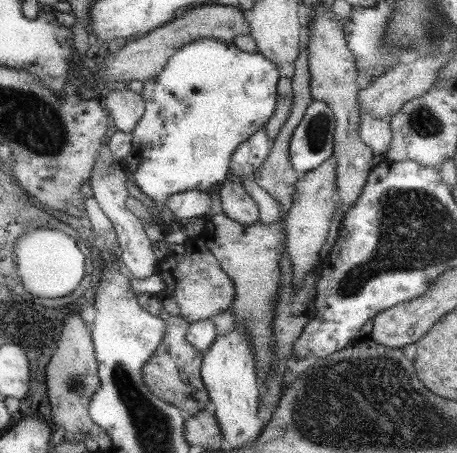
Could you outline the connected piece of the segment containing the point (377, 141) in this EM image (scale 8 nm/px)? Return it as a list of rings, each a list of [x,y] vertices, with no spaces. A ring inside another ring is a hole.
[[[361,113],[359,120],[359,138],[374,155],[383,155],[391,140],[390,116],[383,119],[372,117],[369,113]]]

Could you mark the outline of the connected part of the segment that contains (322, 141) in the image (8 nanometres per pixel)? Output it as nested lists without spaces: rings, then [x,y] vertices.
[[[312,100],[288,142],[289,162],[299,176],[332,156],[333,133],[331,109],[324,102]]]

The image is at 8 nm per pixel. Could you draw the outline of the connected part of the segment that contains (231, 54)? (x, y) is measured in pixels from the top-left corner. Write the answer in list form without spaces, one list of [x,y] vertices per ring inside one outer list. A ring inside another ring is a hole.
[[[209,38],[200,39],[196,42],[188,43],[187,45],[184,45],[183,47],[179,48],[179,50],[175,51],[175,54],[172,54],[168,58],[168,61],[165,63],[165,66],[163,67],[163,70],[160,70],[159,74],[143,82],[143,89],[140,95],[142,96],[144,102],[144,113],[143,116],[140,118],[140,121],[135,125],[135,128],[133,128],[131,132],[132,139],[129,153],[127,153],[127,155],[120,160],[120,165],[122,166],[121,170],[123,170],[123,172],[126,174],[126,178],[129,178],[132,182],[134,182],[139,187],[139,190],[143,194],[145,194],[145,196],[151,198],[153,205],[155,205],[156,209],[158,209],[159,212],[160,208],[159,206],[156,206],[156,203],[165,204],[166,198],[170,194],[181,193],[187,190],[199,190],[203,192],[210,192],[210,187],[212,184],[222,182],[225,178],[228,178],[228,164],[230,163],[230,158],[233,154],[233,151],[239,146],[239,144],[241,144],[244,140],[247,140],[252,134],[255,134],[255,132],[257,132],[259,129],[264,128],[264,124],[267,122],[267,120],[269,120],[269,118],[271,118],[271,115],[273,114],[276,105],[276,84],[279,78],[279,72],[277,71],[278,69],[279,67],[275,66],[272,62],[269,62],[267,59],[265,59],[265,57],[261,57],[261,55],[259,55],[259,52],[245,53],[237,49],[232,43],[223,43],[221,41],[212,40]]]

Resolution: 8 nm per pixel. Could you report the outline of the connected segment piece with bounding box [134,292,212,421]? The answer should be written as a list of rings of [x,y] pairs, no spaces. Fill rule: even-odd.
[[[134,293],[134,299],[139,306],[150,315],[159,317],[166,326],[165,334],[159,343],[159,346],[153,351],[153,354],[141,366],[140,375],[143,385],[157,399],[175,406],[187,420],[192,420],[197,413],[201,411],[212,410],[208,393],[204,388],[200,377],[200,364],[202,355],[195,350],[186,340],[185,335],[190,323],[183,317],[171,315],[163,309],[160,297],[151,293]]]

